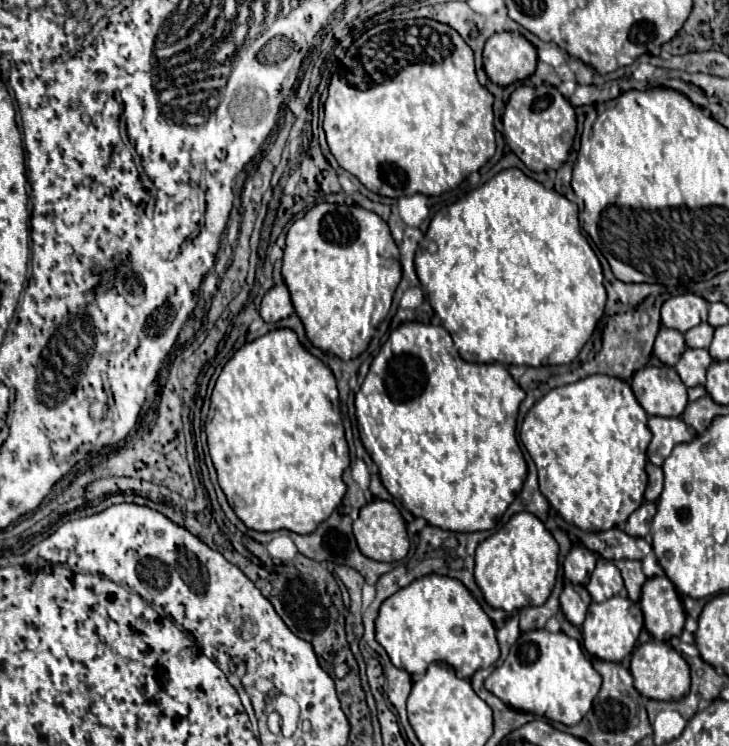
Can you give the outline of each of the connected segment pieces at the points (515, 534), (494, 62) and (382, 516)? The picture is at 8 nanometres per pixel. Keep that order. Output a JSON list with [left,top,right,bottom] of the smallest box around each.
[[476,513,558,613],[484,31,536,85],[354,499,410,561]]

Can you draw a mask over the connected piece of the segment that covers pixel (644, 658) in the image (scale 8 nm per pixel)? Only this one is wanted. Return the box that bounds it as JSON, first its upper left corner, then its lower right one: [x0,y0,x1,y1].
[630,639,690,701]

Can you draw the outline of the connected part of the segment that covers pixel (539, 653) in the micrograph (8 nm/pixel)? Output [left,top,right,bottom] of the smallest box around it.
[484,629,602,725]

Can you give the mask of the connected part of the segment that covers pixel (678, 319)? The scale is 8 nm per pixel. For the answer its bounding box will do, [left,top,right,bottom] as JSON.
[662,293,708,333]

